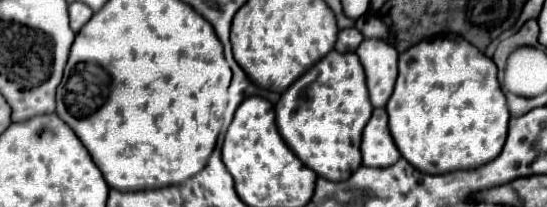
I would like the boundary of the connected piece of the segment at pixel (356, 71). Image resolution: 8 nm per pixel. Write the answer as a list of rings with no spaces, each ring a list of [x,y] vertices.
[[[328,52],[316,66],[300,76],[276,104],[276,124],[292,152],[318,176],[342,182],[362,166],[360,138],[372,116],[366,76],[354,52]]]

